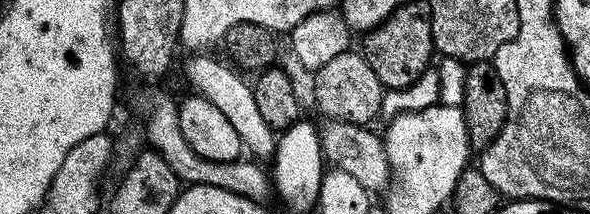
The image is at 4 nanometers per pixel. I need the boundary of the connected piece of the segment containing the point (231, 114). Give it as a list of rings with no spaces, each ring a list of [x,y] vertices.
[[[202,52],[191,55],[191,58],[184,66],[184,76],[187,82],[190,84],[191,90],[197,97],[204,98],[210,102],[213,106],[219,109],[222,116],[225,116],[226,120],[229,120],[233,125],[235,132],[237,132],[241,145],[248,151],[253,153],[253,157],[260,160],[269,159],[276,149],[277,137],[276,132],[269,128],[262,116],[259,115],[258,104],[254,101],[254,94],[251,85],[246,81],[244,82],[242,77],[231,65],[228,65],[225,61],[214,60],[210,57],[210,54]]]

